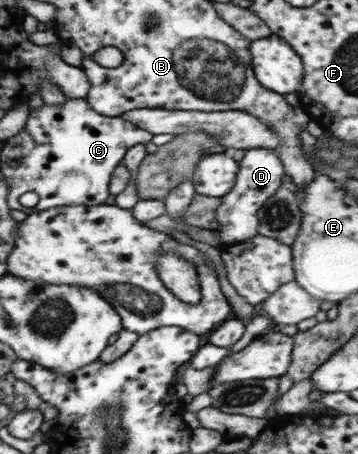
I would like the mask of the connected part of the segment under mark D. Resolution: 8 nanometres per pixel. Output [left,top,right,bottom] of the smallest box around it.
[216,148,285,250]

